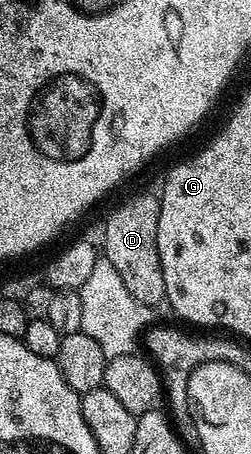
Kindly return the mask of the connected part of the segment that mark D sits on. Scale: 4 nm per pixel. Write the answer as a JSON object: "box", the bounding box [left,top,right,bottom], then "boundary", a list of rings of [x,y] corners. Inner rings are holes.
{"box":[102,193,165,308],"boundary":[[[153,193],[139,194],[136,198],[131,198],[128,202],[123,202],[107,218],[107,227],[103,230],[102,253],[113,268],[117,268],[117,273],[121,275],[121,280],[125,280],[125,288],[133,295],[133,300],[141,300],[141,304],[152,308],[158,307],[158,302],[165,299],[165,276],[161,272],[161,256],[157,252],[157,220],[159,219],[159,199]]]}

